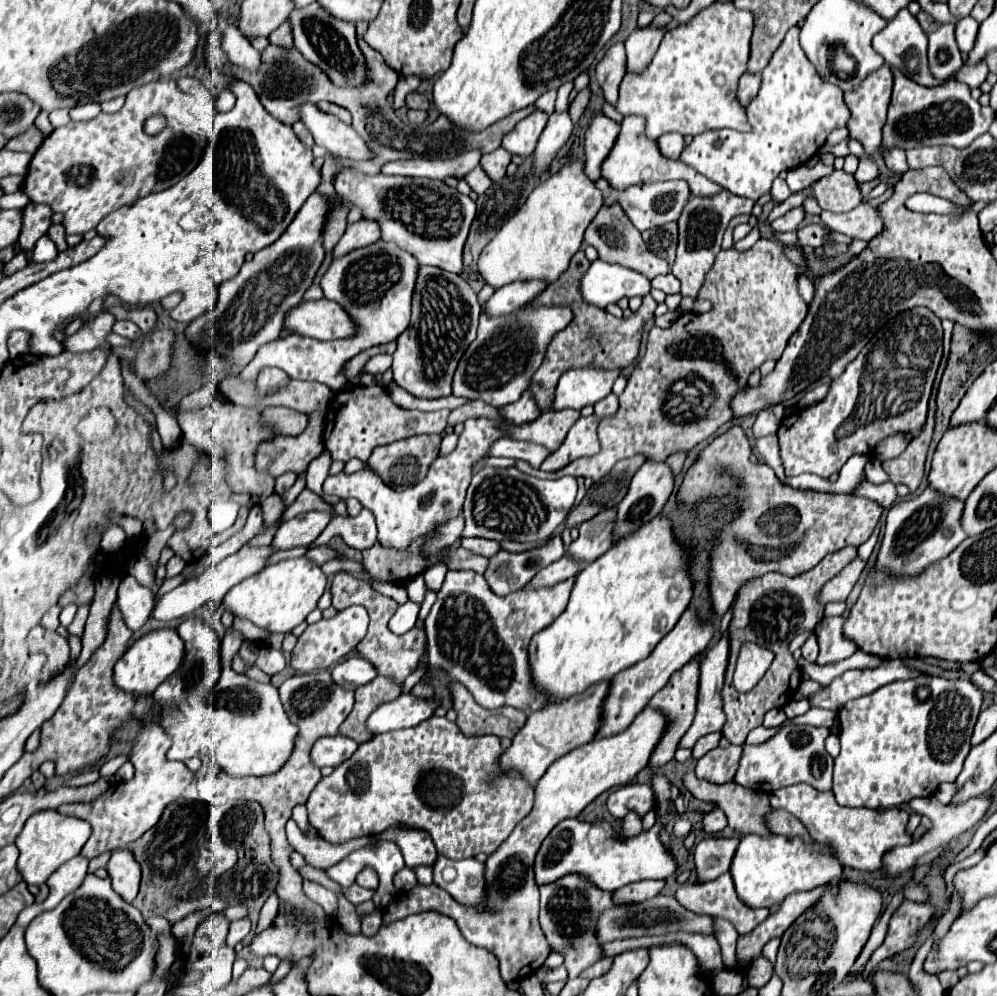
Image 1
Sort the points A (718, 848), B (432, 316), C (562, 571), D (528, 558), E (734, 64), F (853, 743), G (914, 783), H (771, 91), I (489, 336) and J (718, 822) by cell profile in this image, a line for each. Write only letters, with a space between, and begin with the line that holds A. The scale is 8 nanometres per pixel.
A
B
C
D
E
F G
H
I
J

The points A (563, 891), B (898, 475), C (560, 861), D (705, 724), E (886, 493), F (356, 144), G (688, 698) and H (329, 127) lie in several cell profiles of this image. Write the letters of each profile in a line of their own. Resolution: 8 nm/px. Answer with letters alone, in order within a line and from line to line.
A
B
C
D
E
F H
G

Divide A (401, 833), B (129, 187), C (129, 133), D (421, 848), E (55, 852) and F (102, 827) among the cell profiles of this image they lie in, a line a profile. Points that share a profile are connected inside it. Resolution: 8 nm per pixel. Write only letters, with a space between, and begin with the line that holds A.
A D
B C
E
F

